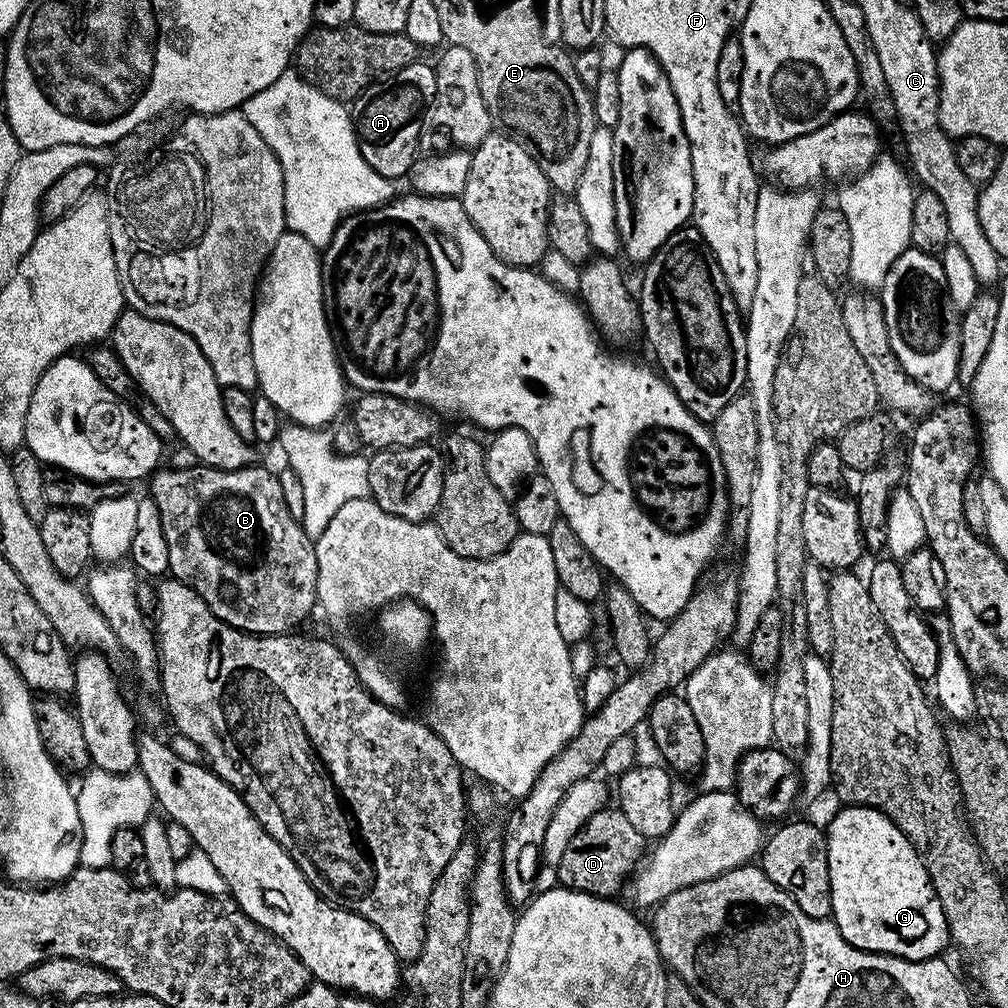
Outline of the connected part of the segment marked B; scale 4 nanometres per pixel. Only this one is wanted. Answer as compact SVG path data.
M195 466L196 468L164 468L152 473L150 483L152 492L150 498L158 506L158 514L162 514L162 531L166 534L166 546L170 550L168 572L175 579L180 580L190 590L194 590L206 602L206 606L222 622L244 632L252 632L256 636L282 636L291 633L308 615L312 608L317 607L316 583L318 582L318 558L313 540L304 533L301 521L294 519L290 510L286 510L286 498L282 498L282 486L279 475L275 471L267 472L264 468L249 466L247 468L210 468Z

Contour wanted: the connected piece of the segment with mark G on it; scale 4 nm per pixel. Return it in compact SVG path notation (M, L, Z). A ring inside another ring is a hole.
M844 806L826 829L832 914L840 933L863 952L882 952L885 956L902 956L905 960L930 960L941 955L949 943L948 923L928 877L922 858L912 843L894 826L886 814L876 808Z

